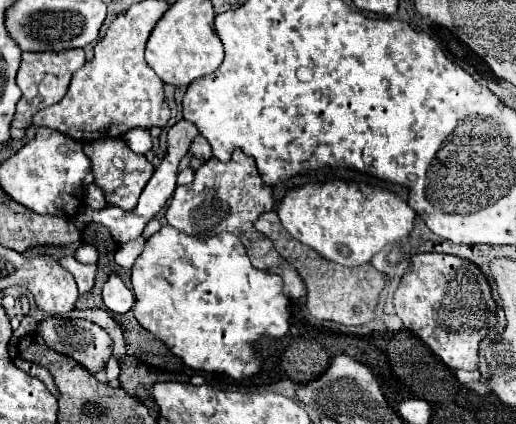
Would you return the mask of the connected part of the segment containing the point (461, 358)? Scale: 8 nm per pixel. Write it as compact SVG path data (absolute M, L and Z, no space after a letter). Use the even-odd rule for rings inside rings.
M415 254L401 278L393 302L395 314L403 320L403 326L419 336L447 368L477 368L479 342L485 336L485 330L497 324L497 318L489 282L475 264L451 254Z

